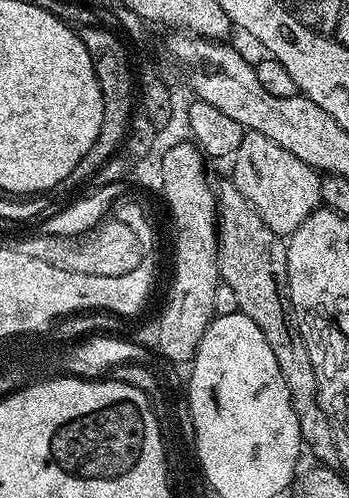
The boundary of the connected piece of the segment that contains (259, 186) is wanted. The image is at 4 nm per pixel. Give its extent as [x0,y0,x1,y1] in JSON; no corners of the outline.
[231,131,322,237]

